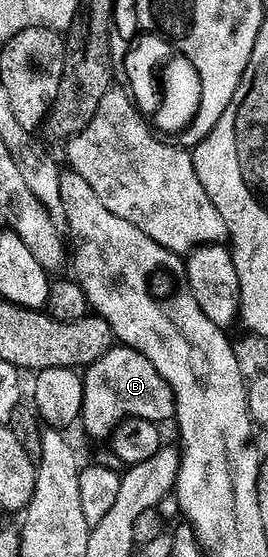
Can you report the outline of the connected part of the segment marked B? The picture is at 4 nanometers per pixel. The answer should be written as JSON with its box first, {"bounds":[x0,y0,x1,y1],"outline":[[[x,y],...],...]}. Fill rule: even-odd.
{"bounds":[83,345,175,425],"outline":[[[116,345],[109,354],[86,368],[83,393],[89,393],[89,405],[99,405],[105,397],[113,405],[113,425],[126,419],[144,419],[166,425],[175,419],[175,394],[171,386],[157,373],[154,365],[129,345]]]}

